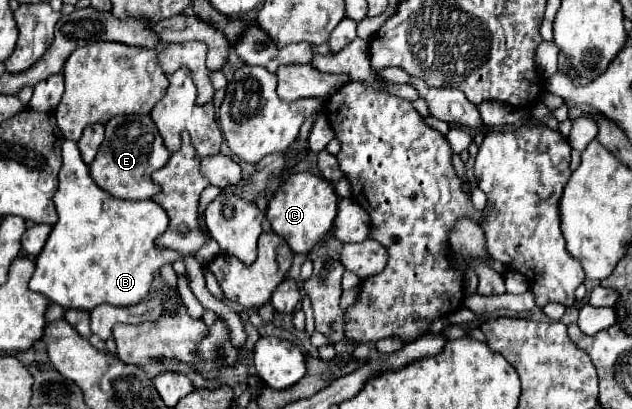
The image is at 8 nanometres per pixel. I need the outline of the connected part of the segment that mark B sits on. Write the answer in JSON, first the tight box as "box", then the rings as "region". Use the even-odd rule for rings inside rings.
{"box":[30,141,180,311],"region":[[[64,141],[62,145],[62,169],[58,175],[54,205],[58,211],[58,223],[52,227],[44,249],[36,259],[36,271],[30,279],[30,289],[42,293],[64,309],[90,311],[102,303],[116,307],[142,303],[148,297],[152,277],[158,273],[158,269],[166,263],[172,263],[174,259],[180,259],[178,251],[158,251],[154,245],[154,239],[166,231],[166,211],[154,201],[122,201],[102,191],[88,175],[88,165],[82,161],[74,141]]]}

